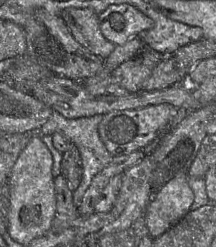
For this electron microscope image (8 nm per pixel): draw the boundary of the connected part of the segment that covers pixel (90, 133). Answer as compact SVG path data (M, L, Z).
M52 112L52 116L40 128L39 133L49 136L59 133L78 148L82 177L78 188L72 192L72 196L75 206L79 207L92 179L113 159L98 132L103 115L67 119L58 112Z

